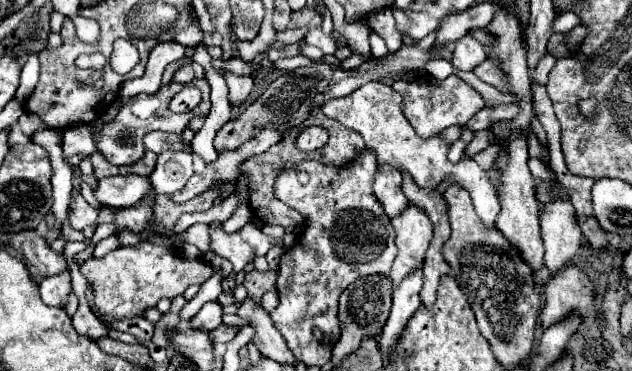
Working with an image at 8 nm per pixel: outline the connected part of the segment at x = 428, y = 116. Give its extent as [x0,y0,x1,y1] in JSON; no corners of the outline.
[392,76,484,132]

